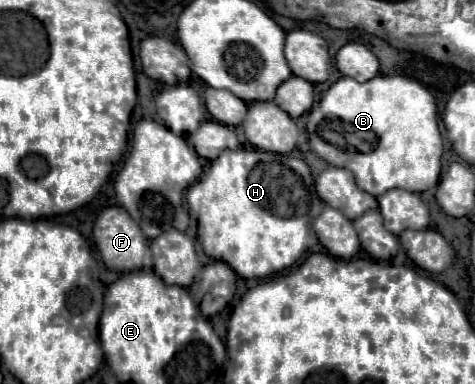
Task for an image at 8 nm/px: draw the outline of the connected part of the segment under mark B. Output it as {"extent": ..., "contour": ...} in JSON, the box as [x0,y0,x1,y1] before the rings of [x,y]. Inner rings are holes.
{"extent":[306,74,442,196],"contour":[[[378,74],[368,82],[358,82],[342,76],[324,92],[318,108],[310,112],[306,128],[340,150],[374,152],[370,184],[358,184],[360,190],[372,196],[380,196],[392,188],[424,192],[438,184],[442,136],[436,120],[436,100],[412,78]]]}

